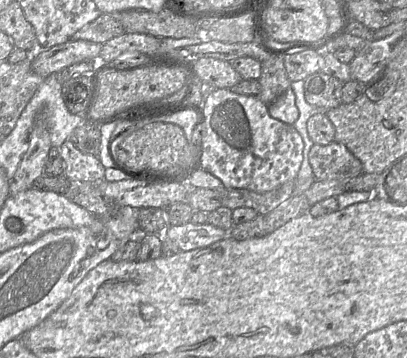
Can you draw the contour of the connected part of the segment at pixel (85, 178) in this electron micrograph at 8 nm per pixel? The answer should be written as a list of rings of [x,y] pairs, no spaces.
[[[66,140],[58,150],[65,163],[64,175],[70,181],[85,183],[105,181],[106,168],[101,164],[98,157],[82,153],[69,140]]]

